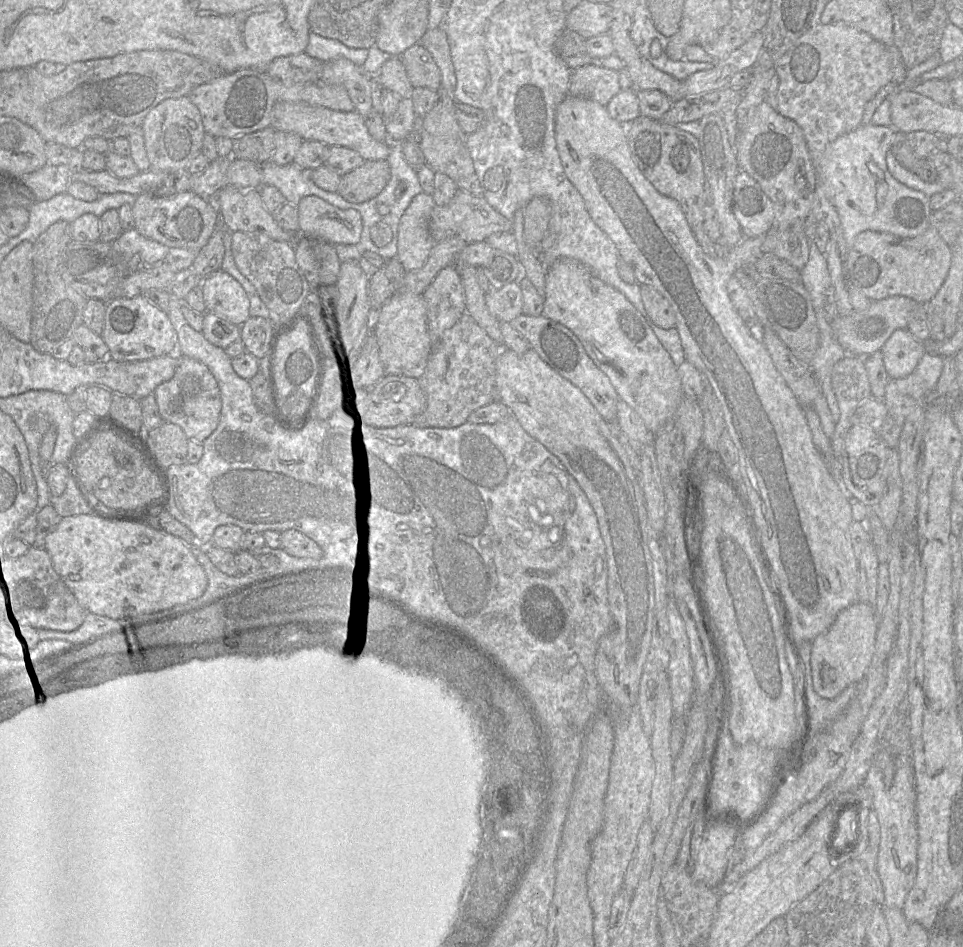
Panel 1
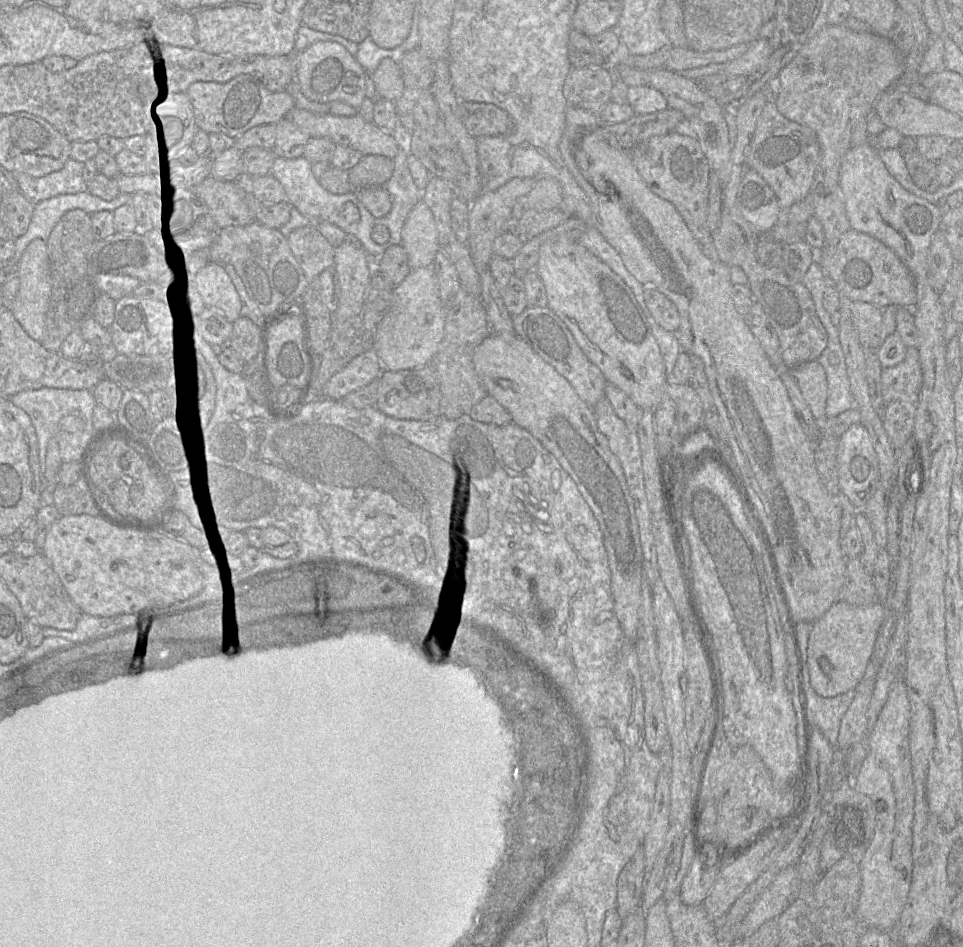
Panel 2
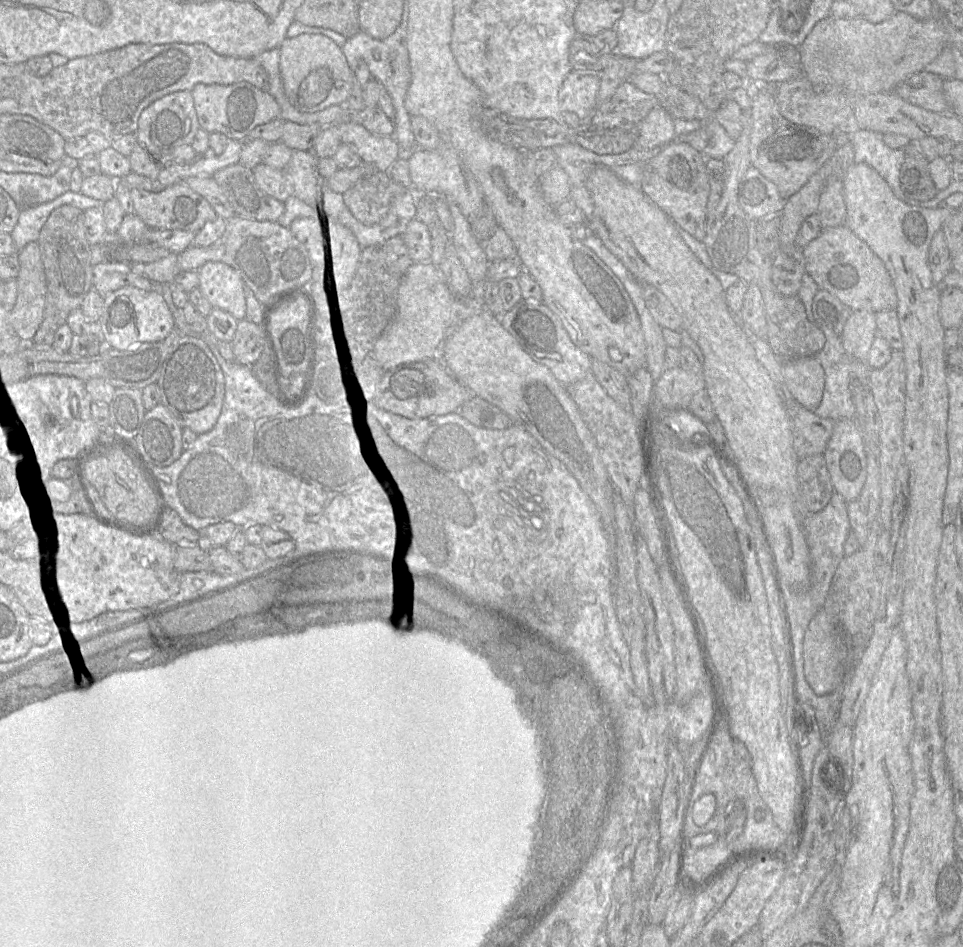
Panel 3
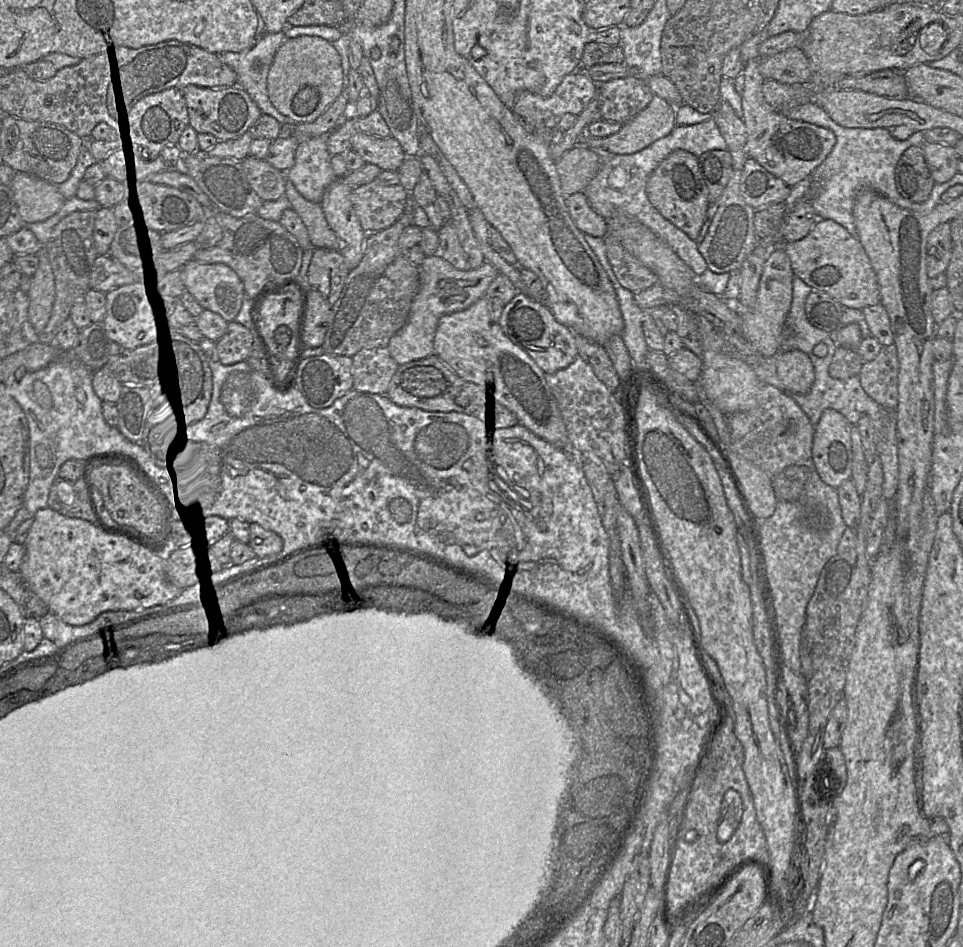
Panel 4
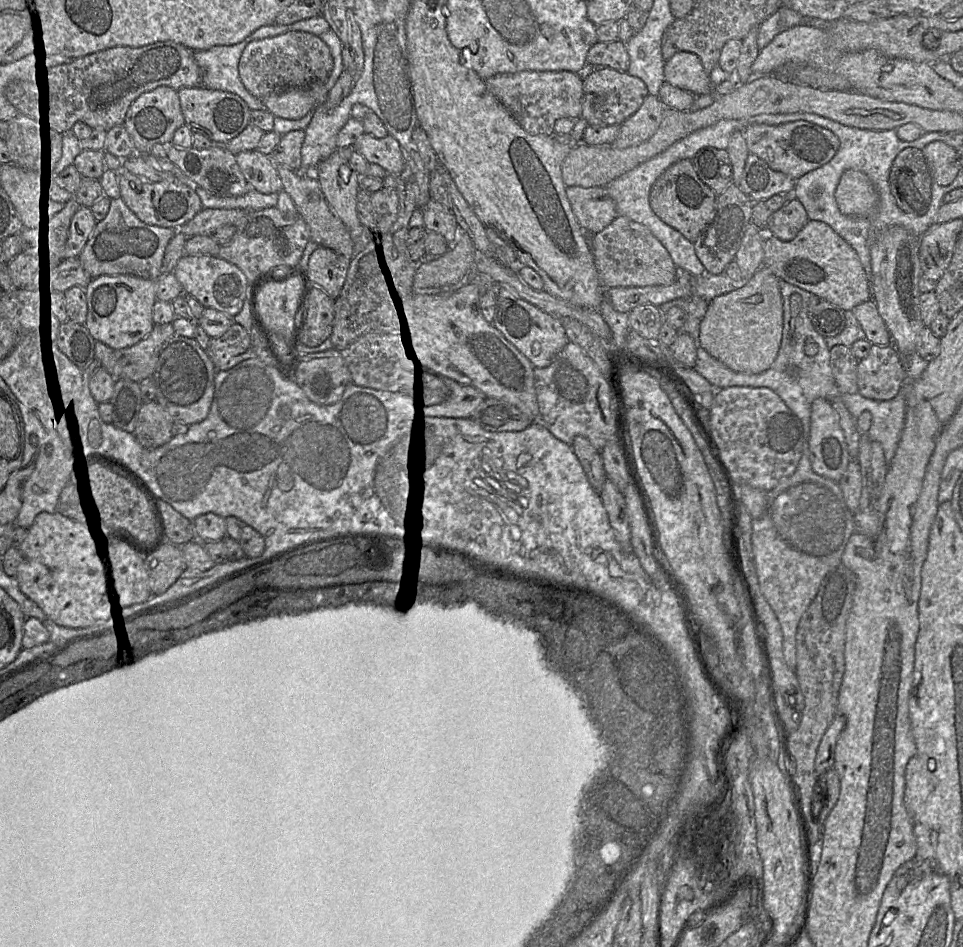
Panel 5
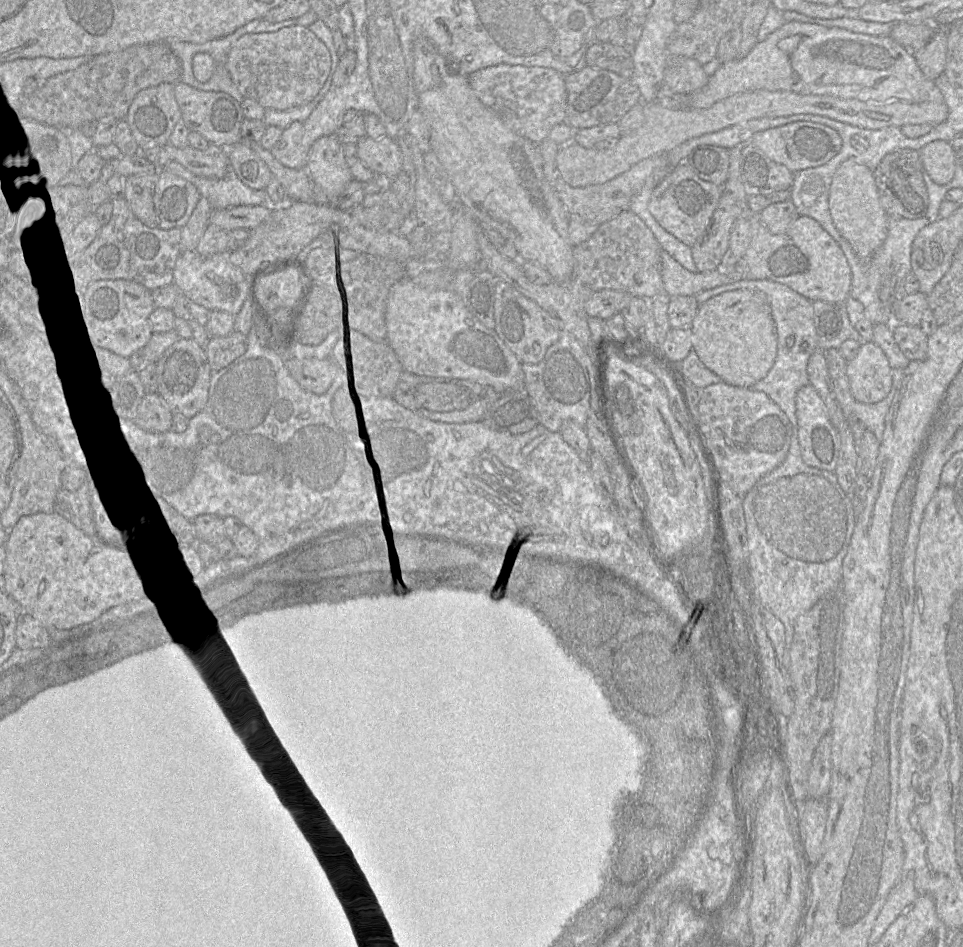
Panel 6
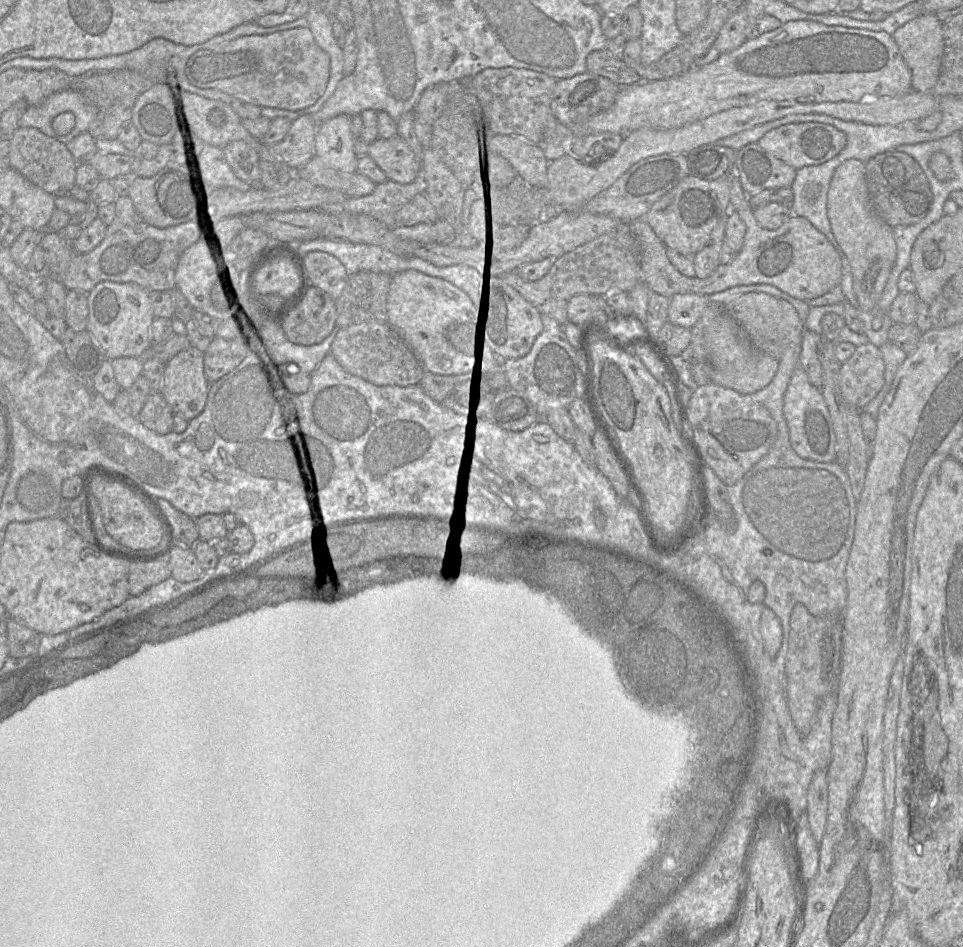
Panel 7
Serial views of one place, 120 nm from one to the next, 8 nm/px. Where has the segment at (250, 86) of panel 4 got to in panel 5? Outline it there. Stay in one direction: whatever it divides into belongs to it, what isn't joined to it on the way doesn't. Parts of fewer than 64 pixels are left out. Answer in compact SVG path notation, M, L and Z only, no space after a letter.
M273 23L271 25L265 25L259 27L249 36L247 36L243 41L237 44L219 45L219 46L213 46L208 49L194 51L193 56L201 70L201 86L208 89L215 89L234 93L238 95L251 110L266 109L262 102L262 99L259 99L254 95L252 95L241 82L238 72L239 59L241 57L244 48L250 42L278 36L286 32L288 32L288 28L285 28L285 25L277 25Z

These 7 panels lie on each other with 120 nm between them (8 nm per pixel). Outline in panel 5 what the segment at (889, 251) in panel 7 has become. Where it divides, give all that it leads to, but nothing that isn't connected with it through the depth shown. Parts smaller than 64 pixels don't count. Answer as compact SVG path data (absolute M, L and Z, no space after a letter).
M848 169L841 175L835 200L842 214L865 217L876 209L879 196L865 173Z

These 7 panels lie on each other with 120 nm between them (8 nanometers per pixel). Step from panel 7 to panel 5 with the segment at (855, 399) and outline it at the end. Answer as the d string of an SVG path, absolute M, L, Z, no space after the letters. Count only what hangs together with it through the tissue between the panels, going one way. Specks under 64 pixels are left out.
M873 344L869 354L859 360L857 366L858 393L863 397L873 400L890 400L896 396L906 380L903 357L898 353L893 344Z

